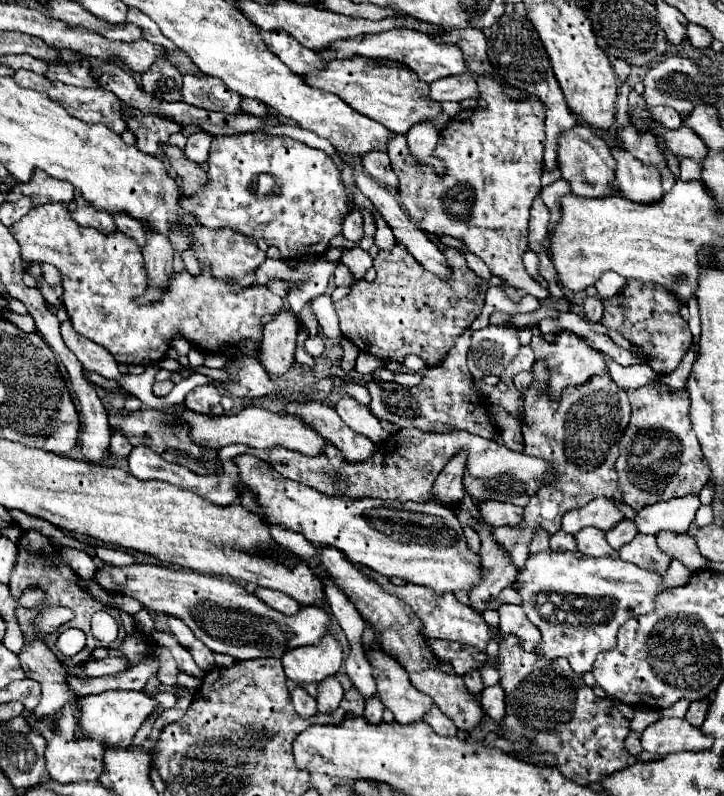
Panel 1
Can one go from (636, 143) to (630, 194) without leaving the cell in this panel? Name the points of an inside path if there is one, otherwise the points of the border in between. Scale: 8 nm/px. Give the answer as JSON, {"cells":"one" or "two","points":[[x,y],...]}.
{"cells":"two","points":[[625,149],[643,162],[643,164],[657,168],[661,173],[662,187],[666,193]]}

